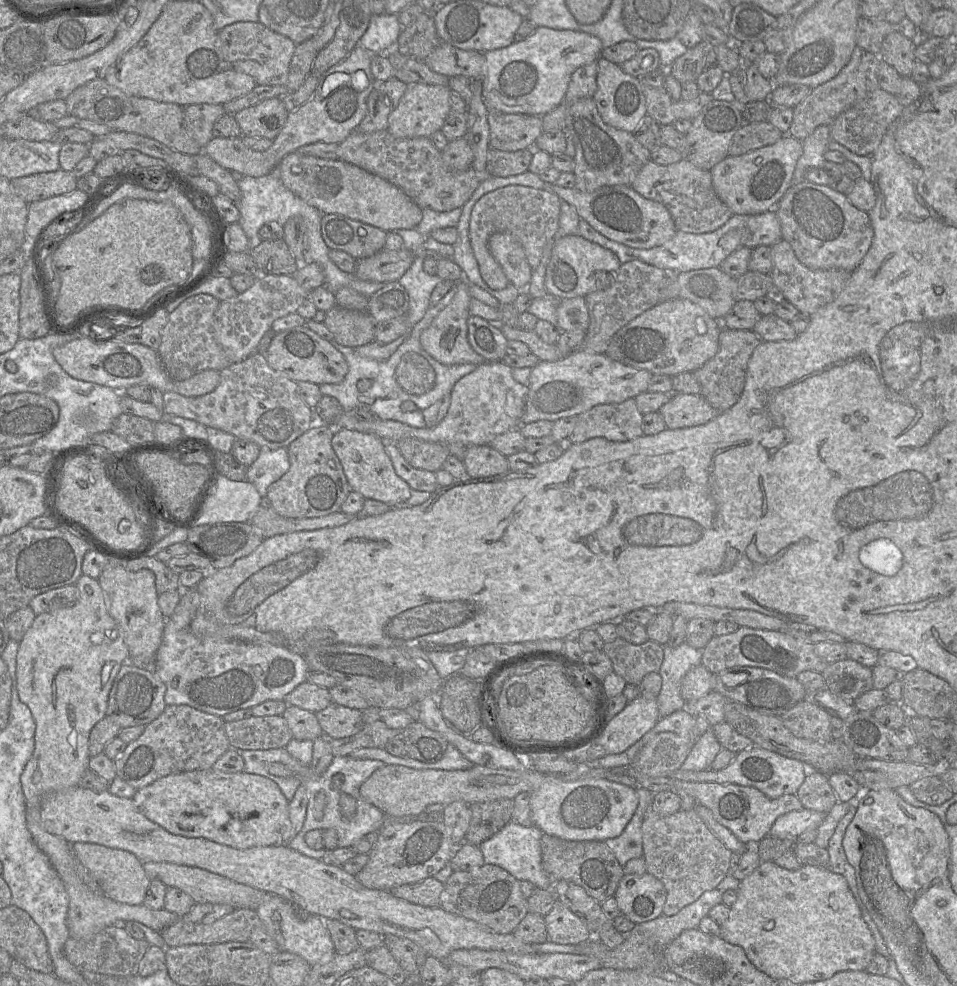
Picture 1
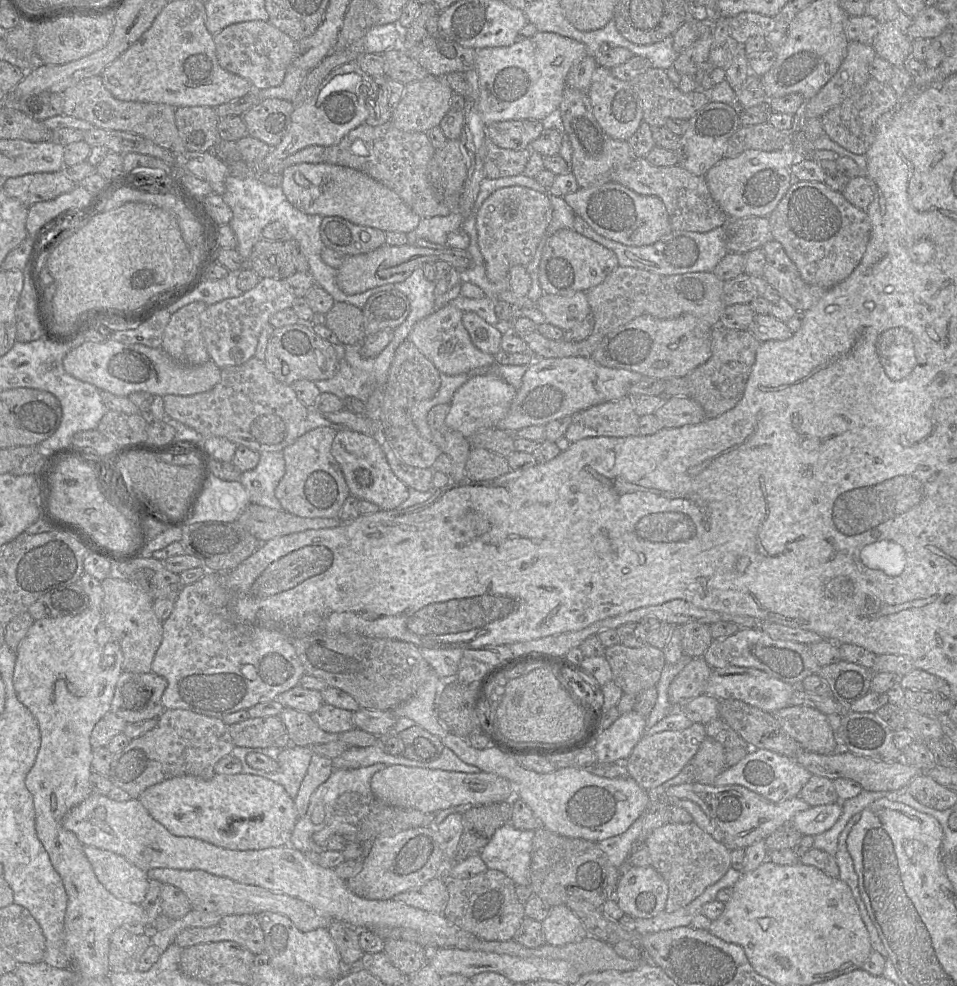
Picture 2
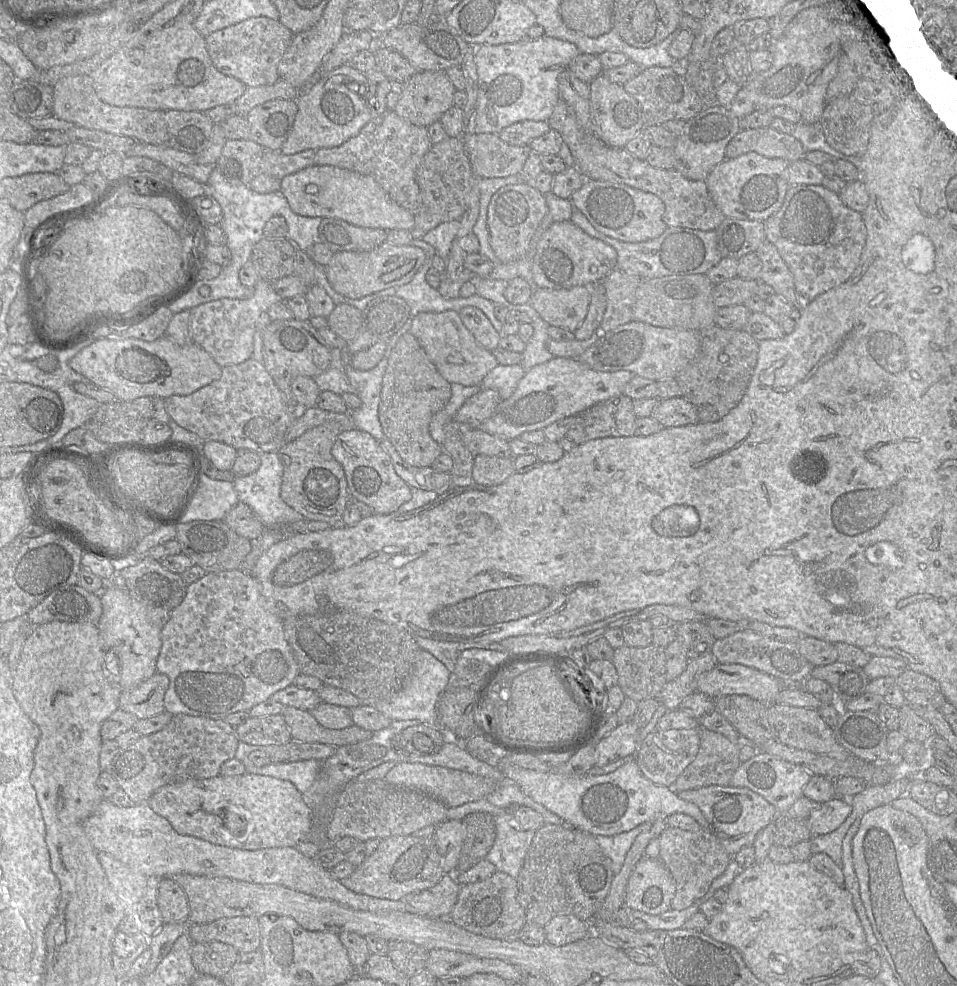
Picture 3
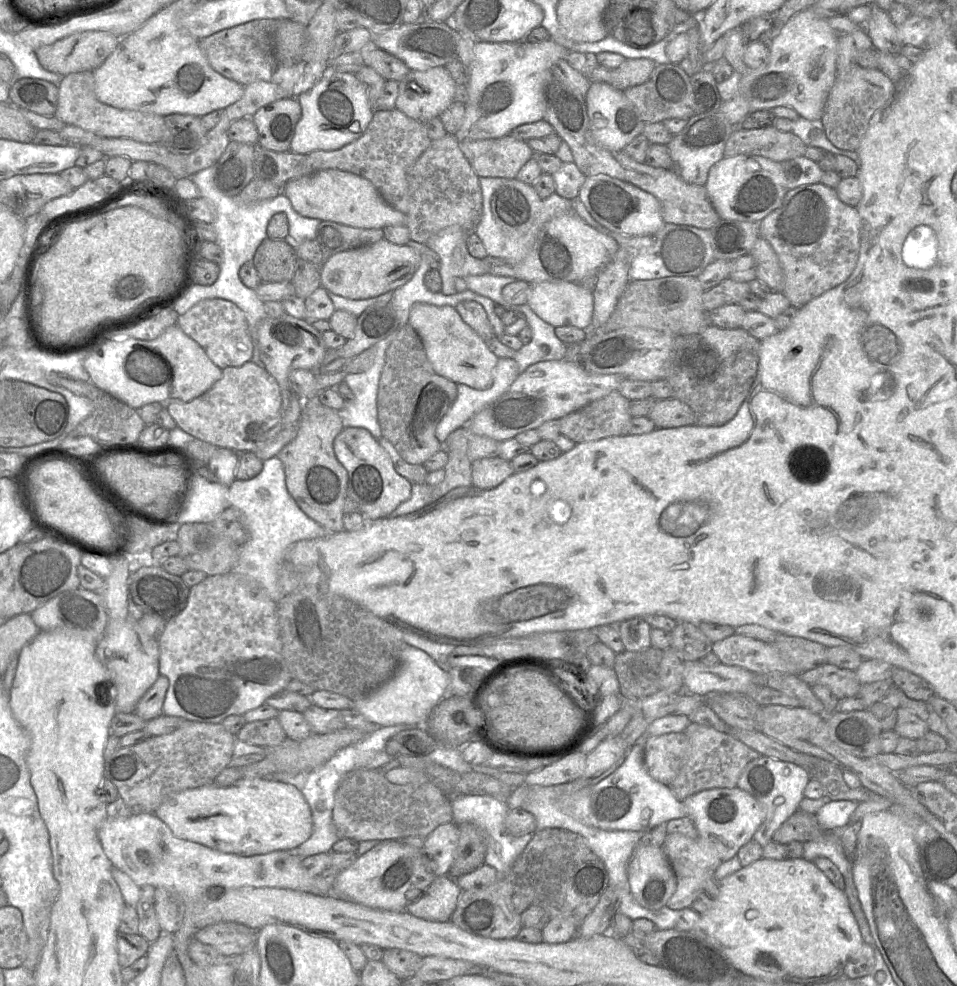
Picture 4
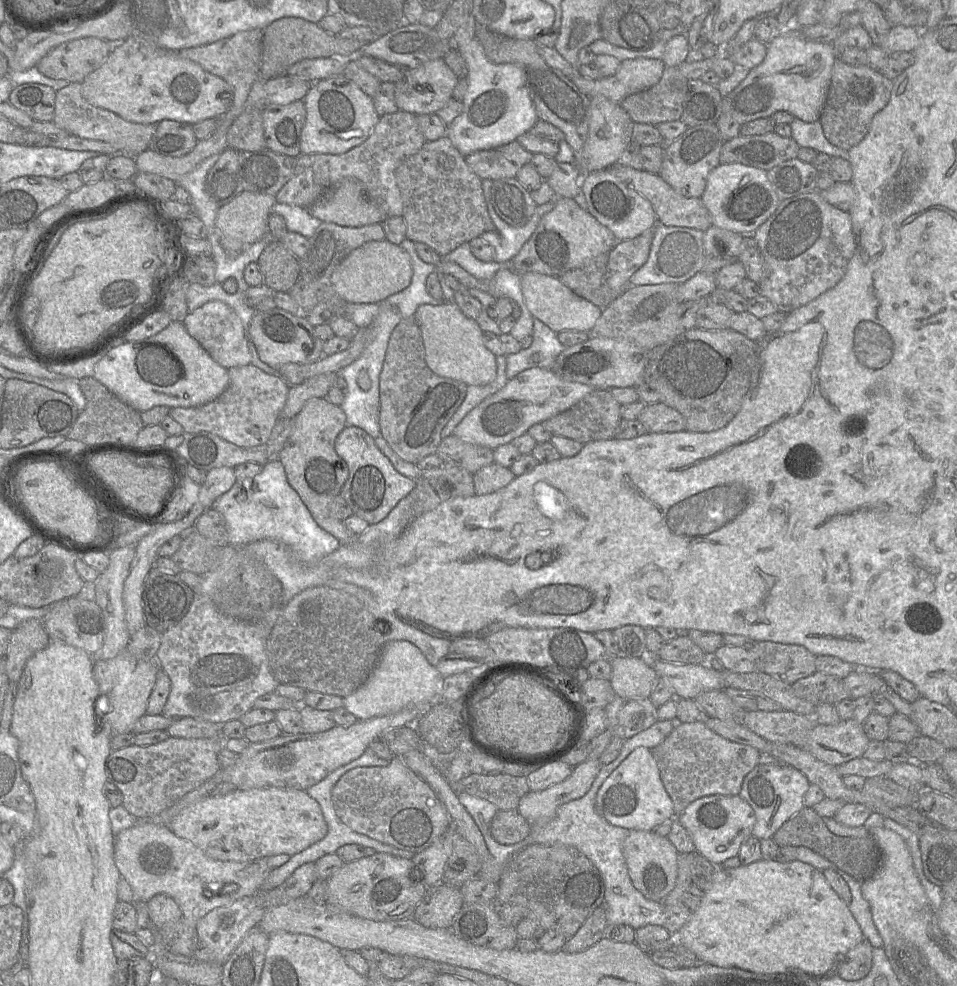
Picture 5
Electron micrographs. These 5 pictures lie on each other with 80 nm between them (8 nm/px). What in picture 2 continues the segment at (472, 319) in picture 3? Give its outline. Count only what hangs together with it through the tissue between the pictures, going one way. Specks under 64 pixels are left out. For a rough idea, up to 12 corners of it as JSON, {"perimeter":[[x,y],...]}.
{"perimeter":[[465,311],[462,323],[472,343],[495,355],[503,334],[477,313]]}

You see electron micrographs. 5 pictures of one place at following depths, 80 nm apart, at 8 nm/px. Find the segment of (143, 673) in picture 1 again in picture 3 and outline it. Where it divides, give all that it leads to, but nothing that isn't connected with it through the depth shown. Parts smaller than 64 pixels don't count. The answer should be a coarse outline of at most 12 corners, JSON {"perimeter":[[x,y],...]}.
{"perimeter":[[168,677],[122,691],[119,709],[138,720],[165,711]]}

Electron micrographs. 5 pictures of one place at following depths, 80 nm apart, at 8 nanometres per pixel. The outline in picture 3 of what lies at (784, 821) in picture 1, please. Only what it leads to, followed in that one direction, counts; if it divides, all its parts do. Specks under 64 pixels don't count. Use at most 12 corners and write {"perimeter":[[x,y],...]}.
{"perimeter":[[835,796],[814,810],[807,822],[813,836],[835,831],[852,805]]}

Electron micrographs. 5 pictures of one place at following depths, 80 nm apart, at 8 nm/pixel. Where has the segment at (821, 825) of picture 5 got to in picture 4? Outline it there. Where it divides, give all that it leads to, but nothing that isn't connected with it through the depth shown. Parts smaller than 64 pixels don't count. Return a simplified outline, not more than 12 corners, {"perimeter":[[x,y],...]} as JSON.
{"perimeter":[[797,810],[772,841],[813,841],[826,831],[816,814]]}

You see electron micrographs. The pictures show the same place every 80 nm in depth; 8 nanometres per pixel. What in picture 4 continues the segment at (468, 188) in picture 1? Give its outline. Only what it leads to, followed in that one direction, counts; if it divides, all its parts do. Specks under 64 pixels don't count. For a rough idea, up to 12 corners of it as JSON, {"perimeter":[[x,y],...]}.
{"perimeter":[[374,110],[358,139],[306,155],[300,177],[368,179],[407,214],[406,174],[431,141],[424,123]]}

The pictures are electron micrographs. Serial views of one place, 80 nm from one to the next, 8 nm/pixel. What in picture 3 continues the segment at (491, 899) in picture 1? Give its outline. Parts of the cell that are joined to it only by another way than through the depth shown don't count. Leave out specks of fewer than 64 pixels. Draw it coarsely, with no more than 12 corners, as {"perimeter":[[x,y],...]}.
{"perimeter":[[495,871],[460,886],[447,919],[486,938],[517,939],[526,908]]}

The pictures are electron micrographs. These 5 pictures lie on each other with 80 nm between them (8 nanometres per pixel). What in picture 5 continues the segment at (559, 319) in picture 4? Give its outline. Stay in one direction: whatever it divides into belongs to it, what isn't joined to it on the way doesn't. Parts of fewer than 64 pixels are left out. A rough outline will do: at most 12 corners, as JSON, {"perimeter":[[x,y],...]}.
{"perimeter":[[520,277],[525,305],[556,333],[589,332],[603,309],[559,277]]}

